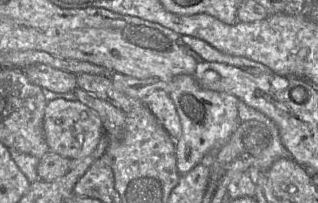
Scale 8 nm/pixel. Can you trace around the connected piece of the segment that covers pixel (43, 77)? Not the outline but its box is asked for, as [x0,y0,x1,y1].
[23,64,78,93]

